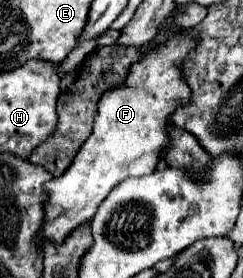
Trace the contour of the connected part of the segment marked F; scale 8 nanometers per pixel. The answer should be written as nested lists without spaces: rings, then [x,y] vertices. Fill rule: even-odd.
[[[185,36],[179,38],[169,38],[163,46],[155,48],[155,52],[151,52],[143,62],[133,64],[133,68],[129,70],[129,78],[107,90],[101,96],[99,102],[99,110],[95,116],[95,124],[93,124],[93,132],[91,136],[85,140],[85,144],[81,146],[81,152],[77,152],[73,164],[63,172],[63,176],[53,178],[49,182],[45,182],[45,218],[43,224],[37,232],[37,240],[39,240],[39,248],[43,244],[47,244],[47,240],[51,244],[63,244],[65,236],[69,236],[69,232],[73,232],[75,228],[79,228],[81,224],[89,222],[95,212],[97,206],[105,200],[105,196],[125,178],[129,176],[145,176],[151,174],[167,146],[167,124],[169,124],[169,116],[173,114],[173,110],[189,100],[189,86],[185,84],[183,76],[181,76],[181,60],[187,56],[187,52],[195,48],[195,40],[189,40]]]

